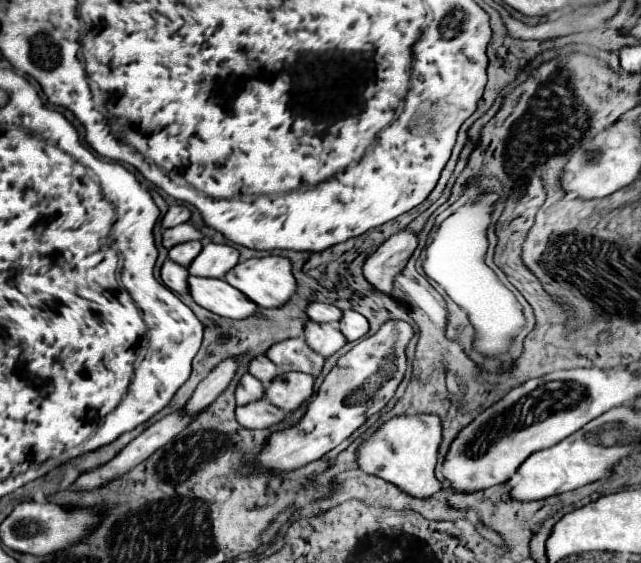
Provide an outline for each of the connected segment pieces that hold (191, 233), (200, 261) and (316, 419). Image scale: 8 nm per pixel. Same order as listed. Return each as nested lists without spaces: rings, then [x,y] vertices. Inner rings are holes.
[[[189,222],[179,224],[179,226],[175,226],[175,228],[169,228],[169,230],[165,230],[165,234],[163,234],[163,246],[165,246],[167,250],[173,248],[173,246],[177,246],[177,244],[191,242],[191,240],[205,242],[207,238],[205,238],[193,224],[189,224]]]
[[[209,242],[203,246],[201,254],[187,268],[193,276],[223,278],[239,260],[239,252],[229,244]]]
[[[387,320],[375,336],[359,340],[353,350],[339,358],[337,366],[323,380],[315,400],[307,406],[303,420],[289,430],[271,434],[267,446],[257,456],[257,466],[269,468],[273,472],[287,472],[315,462],[347,440],[357,428],[365,424],[367,418],[381,412],[405,378],[405,350],[411,338],[413,328],[407,322]]]

